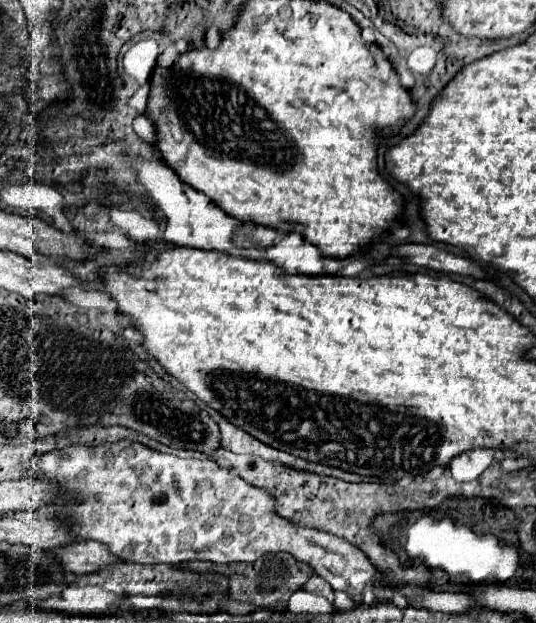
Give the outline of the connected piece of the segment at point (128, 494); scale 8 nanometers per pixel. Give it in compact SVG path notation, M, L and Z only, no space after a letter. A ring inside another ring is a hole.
M118 441L118 443L104 443L104 445L98 445L98 447L84 447L84 445L72 445L72 447L66 447L62 451L52 451L52 453L46 453L38 459L38 465L44 473L44 479L46 481L56 481L62 485L62 489L66 493L78 493L78 497L82 497L82 503L76 503L76 505L60 505L56 507L58 513L66 515L72 519L72 533L78 537L84 537L84 539L94 539L94 541L100 541L104 545L108 545L108 549L120 557L122 561L134 561L134 563L142 563L142 565L152 565L152 563L184 563L184 561L194 561L194 559L200 559L200 561L212 561L212 563L236 563L236 561L246 561L246 563L252 563L256 561L258 557L262 557L264 553L270 553L270 551L288 551L292 553L298 561L304 561L308 563L320 577L324 577L334 591L344 591L348 593L350 597L358 597L362 595L364 587L368 583L372 585L386 585L386 587L396 587L398 583L396 581L390 581L390 579L384 579L376 567L368 561L368 557L354 545L350 545L346 539L340 539L340 537L334 537L330 533L324 533L324 531L318 531L318 529L298 529L294 527L290 521L278 517L274 513L274 501L272 497L268 497L268 493L264 489L256 489L252 487L250 483L246 483L244 479L240 479L238 475L232 475L226 467L220 467L216 461L212 459L182 459L182 457L174 457L174 455L166 455L166 453L158 453L158 451L152 451L136 441Z

